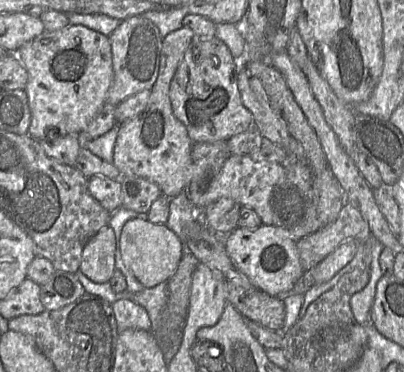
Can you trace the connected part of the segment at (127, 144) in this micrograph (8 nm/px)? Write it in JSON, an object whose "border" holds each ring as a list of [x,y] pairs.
{"border":[[[181,27],[165,36],[159,59],[159,71],[146,108],[119,125],[112,164],[121,175],[134,175],[157,184],[162,195],[173,198],[183,192],[191,175],[193,142],[186,127],[174,115],[169,96],[170,84],[195,34]]]}

